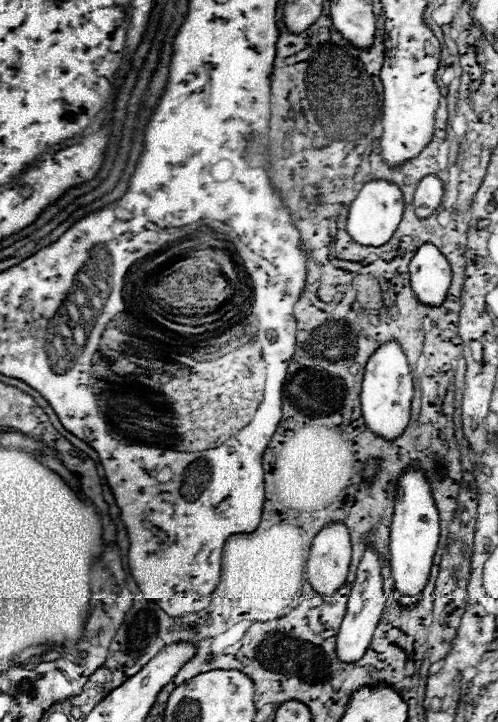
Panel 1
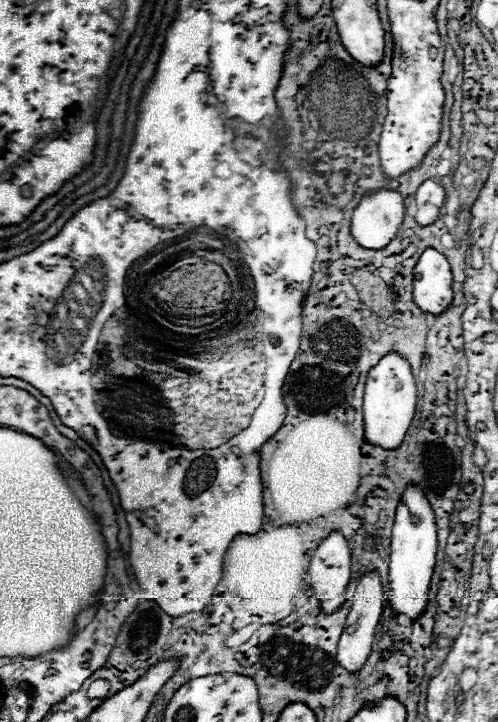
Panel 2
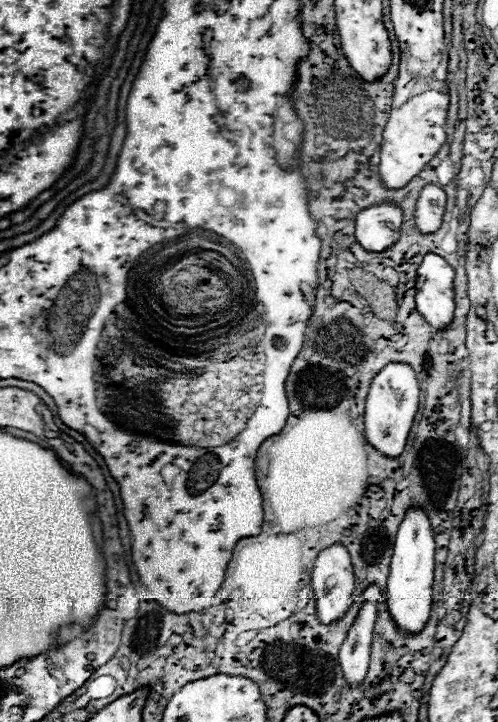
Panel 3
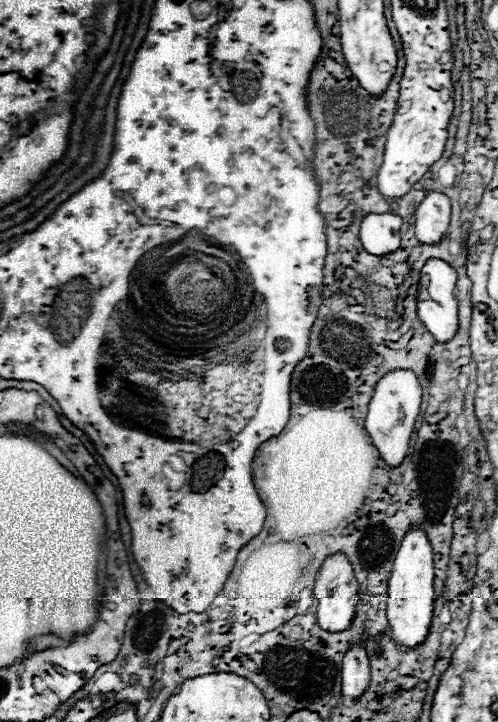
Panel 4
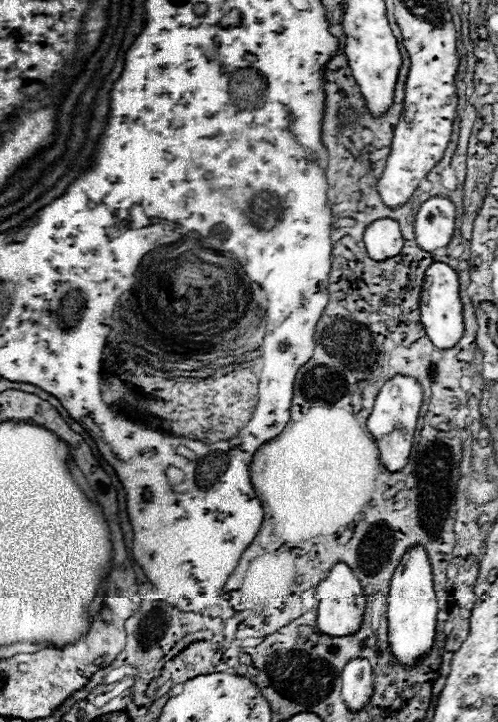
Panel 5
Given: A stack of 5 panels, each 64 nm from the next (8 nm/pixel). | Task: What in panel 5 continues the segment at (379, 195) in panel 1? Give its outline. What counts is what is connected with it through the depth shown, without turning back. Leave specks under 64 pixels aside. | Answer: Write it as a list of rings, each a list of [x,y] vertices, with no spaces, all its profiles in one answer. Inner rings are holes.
[[[380,218],[380,220],[374,220],[372,224],[368,224],[362,240],[366,244],[370,258],[374,258],[374,260],[392,258],[404,246],[404,240],[400,234],[400,224],[392,218]]]

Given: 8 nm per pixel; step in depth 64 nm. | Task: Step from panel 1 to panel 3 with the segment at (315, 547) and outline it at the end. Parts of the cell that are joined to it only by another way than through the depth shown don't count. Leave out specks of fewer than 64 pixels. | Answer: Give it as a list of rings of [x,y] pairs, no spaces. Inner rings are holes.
[[[336,542],[316,556],[310,588],[316,598],[318,616],[324,624],[340,618],[350,608],[354,572],[350,554],[342,544]]]

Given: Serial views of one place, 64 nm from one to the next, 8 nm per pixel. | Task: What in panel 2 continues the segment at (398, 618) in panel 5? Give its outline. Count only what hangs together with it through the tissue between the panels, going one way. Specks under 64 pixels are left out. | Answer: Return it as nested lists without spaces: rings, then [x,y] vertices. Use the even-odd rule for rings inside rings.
[[[408,486],[402,492],[402,500],[396,508],[392,538],[390,538],[390,606],[398,614],[406,614],[416,618],[428,606],[428,588],[432,580],[432,570],[436,562],[436,544],[438,544],[438,530],[436,530],[436,516],[434,510],[424,496],[420,486]]]

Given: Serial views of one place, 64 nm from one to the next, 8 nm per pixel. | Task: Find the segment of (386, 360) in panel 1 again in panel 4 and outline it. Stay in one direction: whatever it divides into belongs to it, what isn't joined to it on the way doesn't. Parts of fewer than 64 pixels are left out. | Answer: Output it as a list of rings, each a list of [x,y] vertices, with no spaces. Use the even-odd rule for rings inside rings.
[[[392,370],[376,382],[374,394],[368,404],[366,432],[386,464],[398,466],[404,460],[410,434],[414,430],[414,422],[420,412],[420,402],[422,402],[422,386],[412,370]]]

